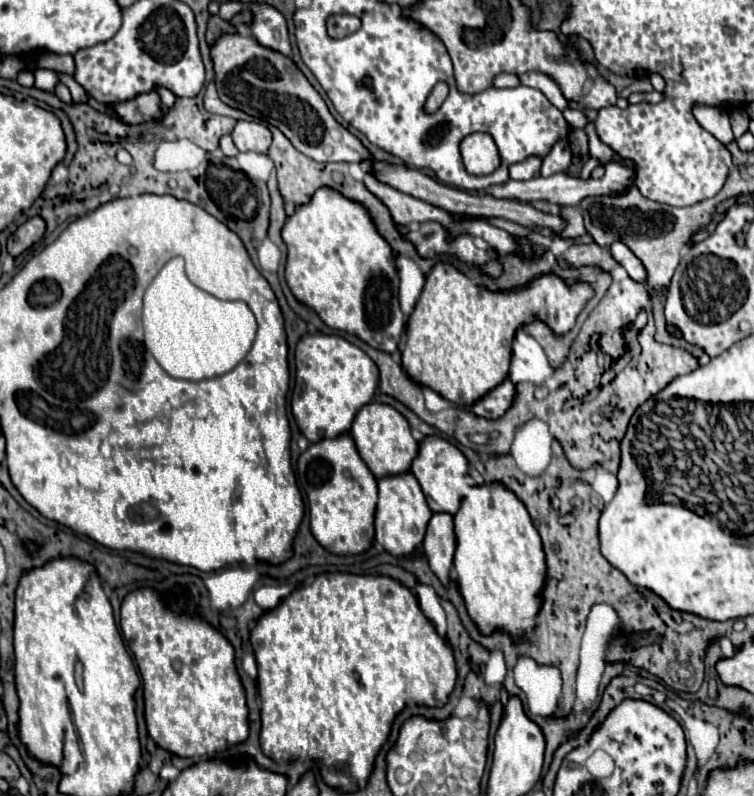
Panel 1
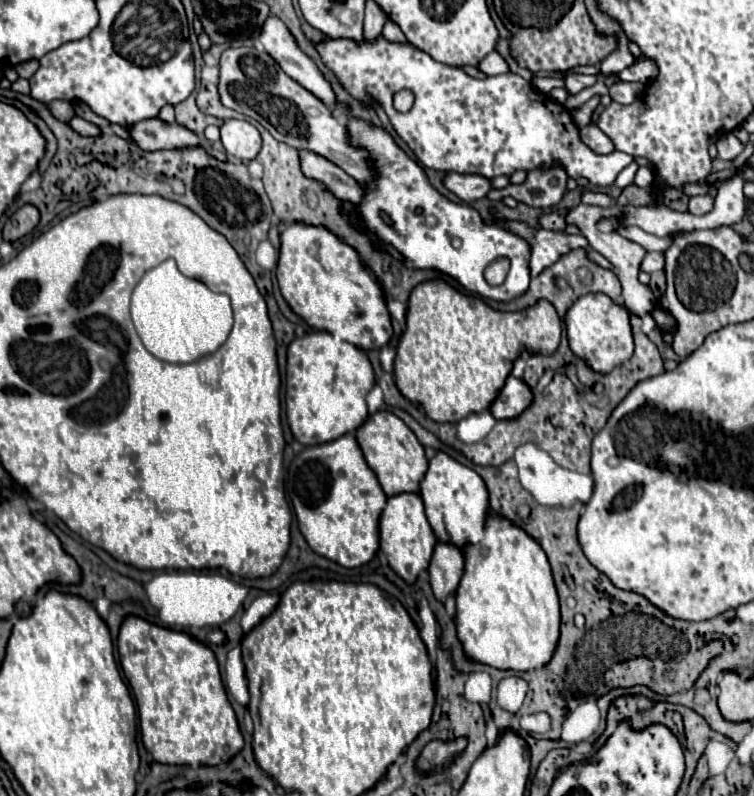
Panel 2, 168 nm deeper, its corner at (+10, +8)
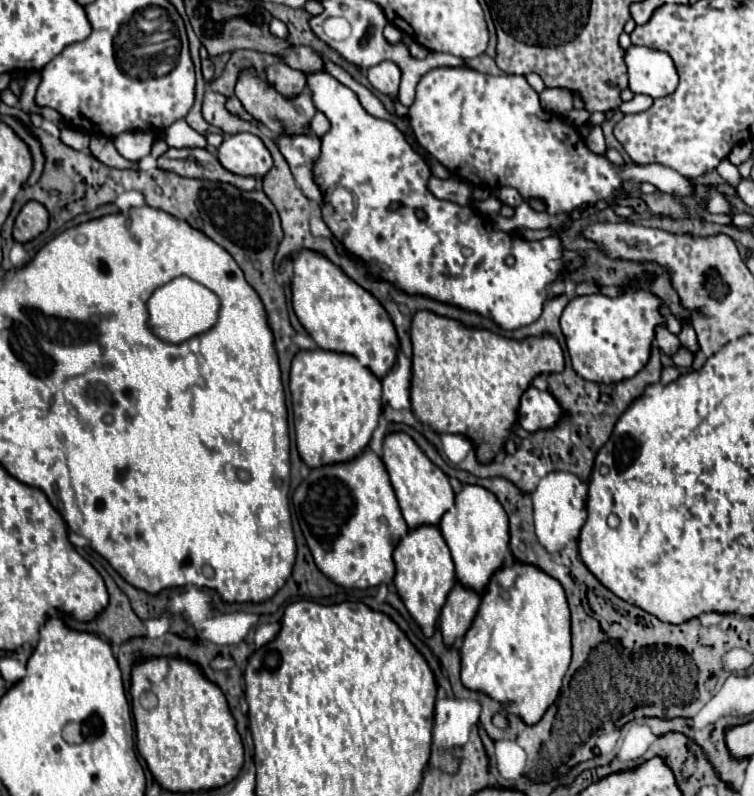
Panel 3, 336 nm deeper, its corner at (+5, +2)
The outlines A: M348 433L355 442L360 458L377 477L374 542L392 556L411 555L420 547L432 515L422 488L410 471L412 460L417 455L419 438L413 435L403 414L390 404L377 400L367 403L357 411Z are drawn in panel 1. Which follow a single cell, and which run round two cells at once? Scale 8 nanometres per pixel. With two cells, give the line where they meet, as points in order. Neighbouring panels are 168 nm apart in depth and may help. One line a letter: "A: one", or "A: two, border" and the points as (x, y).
A: two, border (409, 471), (392, 473), (377, 479)

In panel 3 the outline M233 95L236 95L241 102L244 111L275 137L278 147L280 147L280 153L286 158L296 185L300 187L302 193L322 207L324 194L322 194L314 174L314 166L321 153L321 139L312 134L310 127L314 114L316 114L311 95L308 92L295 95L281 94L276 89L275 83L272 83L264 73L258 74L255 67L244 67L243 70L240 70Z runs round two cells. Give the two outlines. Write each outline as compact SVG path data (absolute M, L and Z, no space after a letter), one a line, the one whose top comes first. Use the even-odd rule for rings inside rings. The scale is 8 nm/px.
M244 67L237 75L234 93L243 109L258 121L261 127L268 129L273 137L299 137L313 135L311 122L316 114L311 95L308 92L295 95L281 94L275 83L264 73L258 74L255 67Z
M314 135L299 137L275 137L280 153L286 158L290 171L302 193L322 207L324 194L316 182L314 166L320 158L321 139Z

